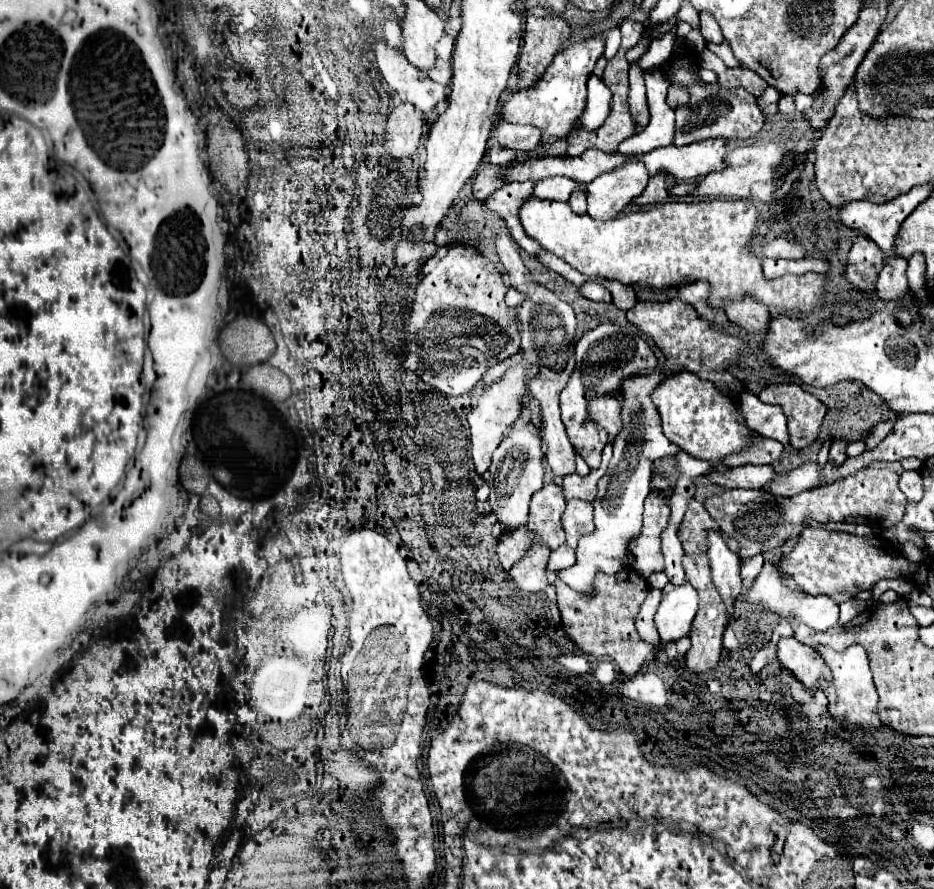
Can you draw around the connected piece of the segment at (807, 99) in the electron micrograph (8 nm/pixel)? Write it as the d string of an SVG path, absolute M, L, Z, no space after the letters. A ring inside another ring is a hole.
M821 88L810 96L797 93L795 95L795 106L797 111L803 113L806 109L810 108L815 100L818 98L819 94L821 94Z

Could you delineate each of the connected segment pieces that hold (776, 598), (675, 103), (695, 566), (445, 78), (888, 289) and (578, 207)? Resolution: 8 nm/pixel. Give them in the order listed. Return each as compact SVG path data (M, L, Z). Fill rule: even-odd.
M765 562L761 574L753 580L753 584L749 588L749 602L761 604L765 610L779 614L781 618L787 618L787 620L797 618L803 624L815 628L816 631L827 631L829 628L833 628L839 620L839 606L829 596L811 596L811 594L799 594L799 592L789 590L783 584L781 576L775 572L775 566L771 562Z
M669 86L667 90L667 104L675 110L679 106L685 106L689 102L689 92L683 86Z
M701 554L701 556L683 556L683 566L685 566L685 572L687 572L687 582L698 591L699 595L699 610L697 610L697 616L693 620L693 626L691 626L691 634L689 634L691 648L685 654L685 662L687 662L687 668L691 672L705 674L707 670L711 670L711 668L717 666L719 656L721 656L723 630L727 626L725 604L721 604L721 597L715 586L713 586L711 576L709 576L707 554ZM699 558L701 558L701 562L699 562ZM685 560L691 560L691 562L685 562Z
M438 58L435 66L428 72L428 77L435 82L442 82L444 86L451 83L453 75L452 59L449 61L443 61Z
M889 256L885 268L879 274L879 282L877 282L877 296L883 302L895 302L897 304L907 292L913 294L909 282L907 282L905 270L907 270L907 262L903 258Z
M579 186L577 192L573 190L573 196L569 198L569 206L571 206L577 214L585 214L585 212L587 212L587 202L585 202L585 198L587 198L587 190Z

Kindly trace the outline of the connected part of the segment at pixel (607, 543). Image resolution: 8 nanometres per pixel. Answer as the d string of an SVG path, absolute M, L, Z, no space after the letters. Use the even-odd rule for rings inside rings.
M657 370L651 376L635 376L629 378L623 384L623 428L619 432L619 436L613 442L613 458L609 462L609 468L605 472L605 476L599 480L597 484L597 496L593 500L593 508L595 508L595 532L593 534L585 534L579 540L577 546L577 562L573 568L569 570L559 570L557 578L567 584L569 588L577 590L579 594L593 594L595 592L595 574L597 572L605 572L605 574L617 574L619 570L623 570L629 564L629 544L641 534L641 516L643 516L643 500L647 498L647 494L651 492L651 474L653 474L653 460L669 456L669 454L677 454L681 448L677 448L673 442L669 442L665 438L665 434L661 432L661 418L657 414L657 408L653 408L651 402L651 392L653 388L657 388L657 384L661 384L663 380L663 372Z

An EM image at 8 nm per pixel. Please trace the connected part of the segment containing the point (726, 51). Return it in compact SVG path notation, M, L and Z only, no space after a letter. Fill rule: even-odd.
M721 42L721 44L707 44L707 48L713 52L713 54L717 54L725 64L729 64L731 68L735 68L735 66L739 66L737 64L737 58L733 56L733 52L731 52L731 48L729 48L729 44L727 42Z

